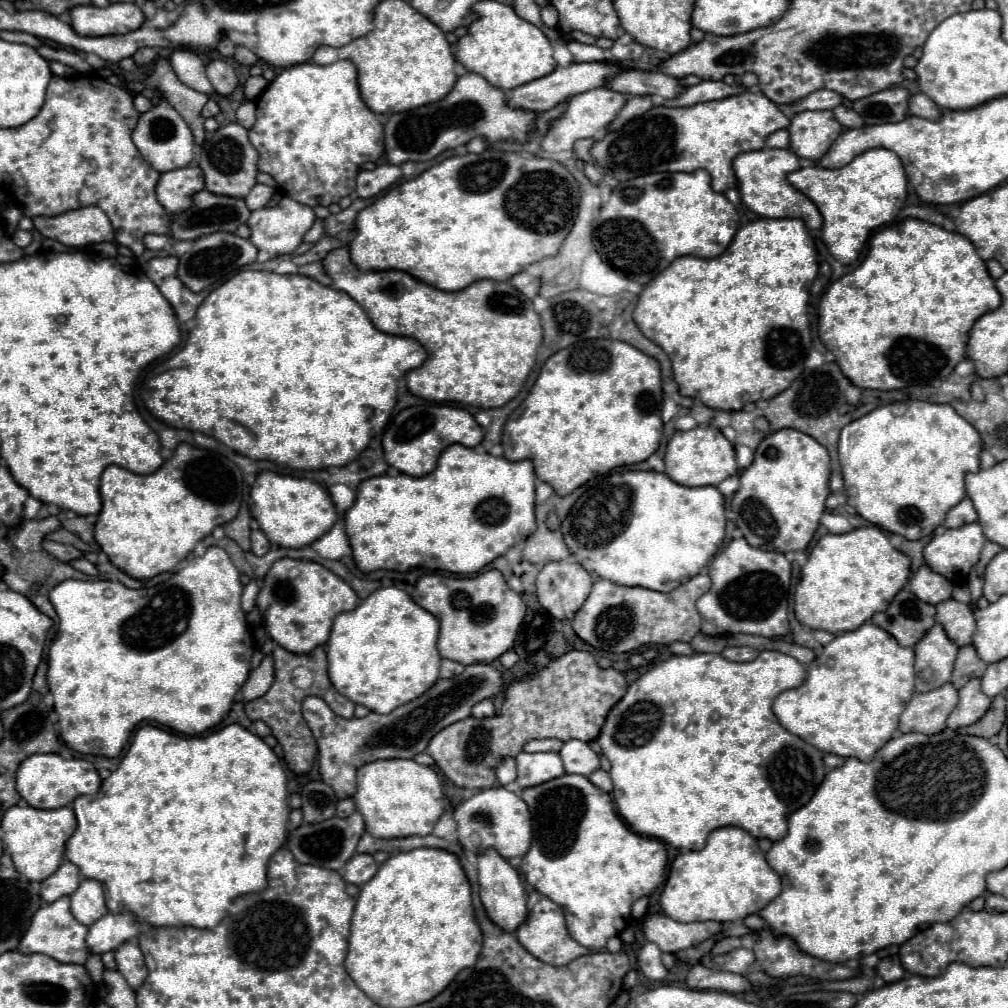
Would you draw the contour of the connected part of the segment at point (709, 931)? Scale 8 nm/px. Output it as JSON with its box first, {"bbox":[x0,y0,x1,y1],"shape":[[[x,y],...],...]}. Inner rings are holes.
{"bbox":[643,914,721,952],"shape":[[[647,914],[643,918],[643,936],[647,942],[653,942],[661,952],[677,952],[683,948],[697,946],[707,938],[721,932],[721,922],[675,922],[665,914]]]}

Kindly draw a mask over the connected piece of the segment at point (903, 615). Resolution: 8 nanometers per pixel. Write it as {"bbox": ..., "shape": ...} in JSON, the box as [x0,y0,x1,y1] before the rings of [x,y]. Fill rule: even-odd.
{"bbox":[871,588,935,646],"shape":[[[903,588],[889,608],[875,614],[871,622],[895,636],[901,646],[915,646],[935,624],[935,606]]]}

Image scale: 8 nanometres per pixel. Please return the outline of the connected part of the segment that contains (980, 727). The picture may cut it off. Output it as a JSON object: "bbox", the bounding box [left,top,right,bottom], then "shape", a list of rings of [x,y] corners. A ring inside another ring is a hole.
{"bbox":[957,696,1007,738],"shape":[[[995,696],[991,708],[987,710],[987,714],[981,720],[977,720],[975,724],[971,724],[967,728],[961,728],[957,732],[971,734],[971,736],[981,736],[981,738],[993,738],[1001,730],[1001,726],[1005,724],[1005,720],[1007,720],[1005,706],[1007,706],[1005,696]]]}

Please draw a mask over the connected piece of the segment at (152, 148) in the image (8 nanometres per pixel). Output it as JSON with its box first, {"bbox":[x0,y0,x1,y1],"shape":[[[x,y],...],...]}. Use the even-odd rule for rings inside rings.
{"bbox":[133,100,193,172],"shape":[[[167,100],[157,102],[151,110],[143,112],[139,116],[139,124],[135,126],[133,132],[133,144],[139,148],[141,156],[157,170],[157,172],[169,172],[175,168],[183,168],[189,166],[193,160],[193,134],[187,128],[185,120],[179,116],[179,112],[175,112],[175,108],[171,108],[171,104],[167,104]]]}

